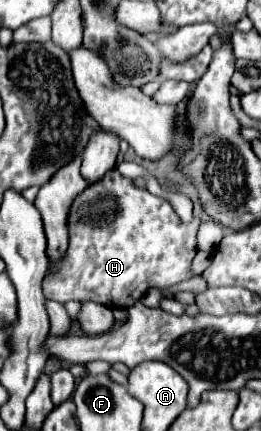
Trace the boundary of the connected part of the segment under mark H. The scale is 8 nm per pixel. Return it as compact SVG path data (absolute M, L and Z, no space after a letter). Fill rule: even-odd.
M111 169L105 173L103 181L89 185L75 199L75 205L69 213L69 249L55 269L49 267L49 273L43 281L43 293L47 299L59 303L77 299L111 307L131 307L153 287L167 289L195 277L191 271L191 261L197 253L197 227L199 223L195 219L185 225L169 201L151 195L145 189L137 189L131 179L125 179L117 169Z

